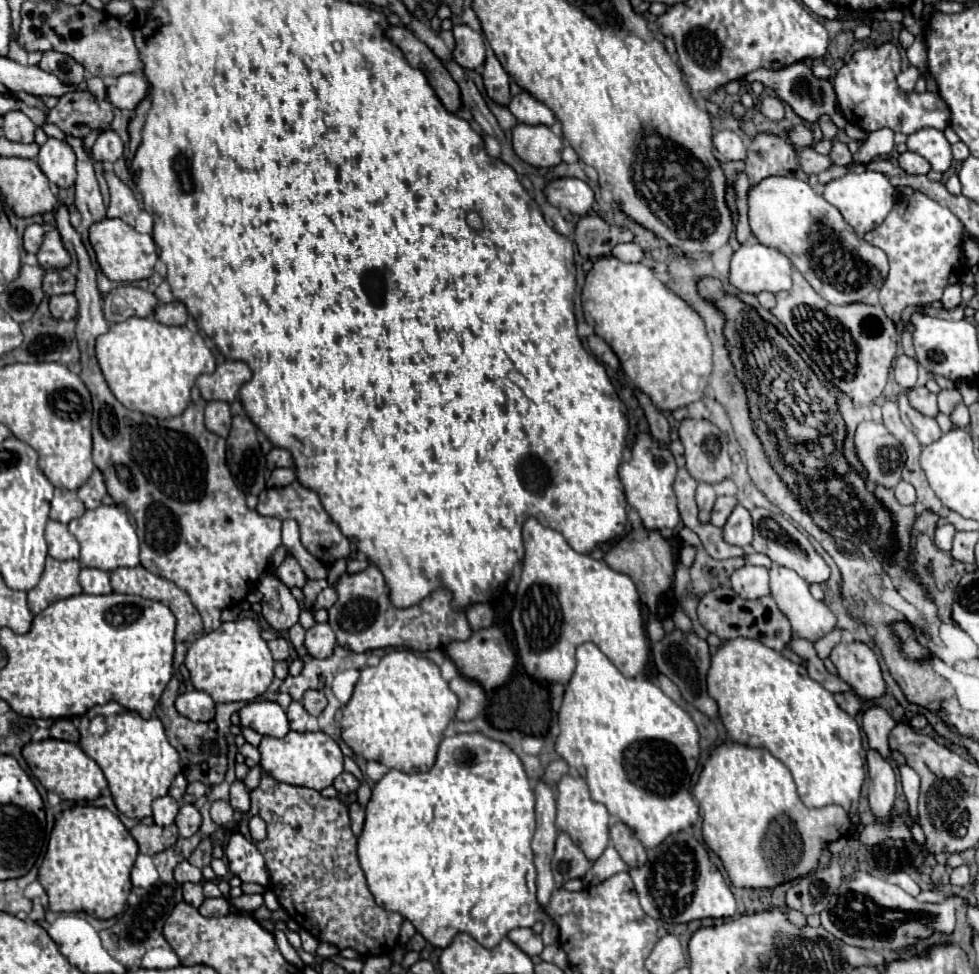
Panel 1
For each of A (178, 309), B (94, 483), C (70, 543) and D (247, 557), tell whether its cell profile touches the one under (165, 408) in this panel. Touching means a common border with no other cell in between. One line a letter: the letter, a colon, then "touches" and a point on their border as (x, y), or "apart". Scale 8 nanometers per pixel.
A: touches (166, 323)
B: apart
C: apart
D: touches (115, 396)

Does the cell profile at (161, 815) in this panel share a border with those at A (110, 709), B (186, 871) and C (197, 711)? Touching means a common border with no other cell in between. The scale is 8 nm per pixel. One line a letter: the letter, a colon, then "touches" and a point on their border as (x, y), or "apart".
A: touches (153, 800)
B: apart
C: apart

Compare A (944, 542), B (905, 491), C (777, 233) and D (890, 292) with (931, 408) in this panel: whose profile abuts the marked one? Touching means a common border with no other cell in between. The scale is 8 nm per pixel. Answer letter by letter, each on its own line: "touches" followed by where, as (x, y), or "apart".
A: apart
B: apart
C: apart
D: apart

